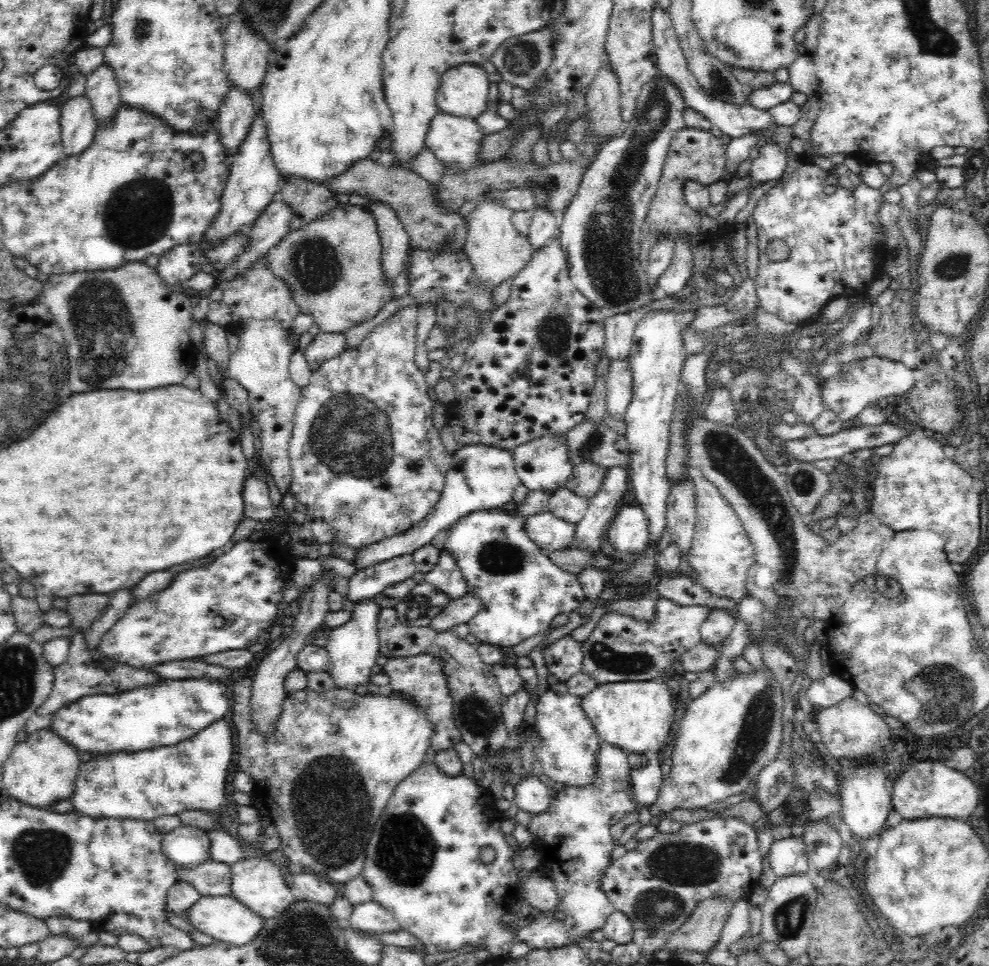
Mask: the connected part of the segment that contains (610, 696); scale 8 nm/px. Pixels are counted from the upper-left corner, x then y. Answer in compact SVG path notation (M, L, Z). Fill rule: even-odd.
M662 680L599 684L582 697L582 708L596 727L600 740L626 752L646 754L664 746L672 724L674 704L670 688Z

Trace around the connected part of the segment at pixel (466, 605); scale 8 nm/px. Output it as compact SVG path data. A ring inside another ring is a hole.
M466 592L460 595L460 598L452 599L437 618L432 620L430 626L440 632L459 625L467 625L480 612L480 608L482 608L482 597Z

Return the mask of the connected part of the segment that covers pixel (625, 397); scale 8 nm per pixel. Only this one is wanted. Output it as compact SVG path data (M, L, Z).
M629 357L610 361L603 379L605 380L607 414L616 416L621 422L633 397L633 378Z

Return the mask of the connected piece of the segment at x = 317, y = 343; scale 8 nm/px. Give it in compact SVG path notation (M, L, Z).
M321 331L312 337L310 344L302 351L310 370L316 372L326 360L334 358L344 348L344 339L340 332Z

